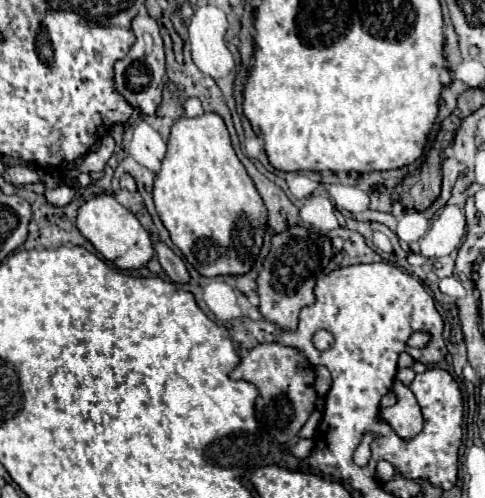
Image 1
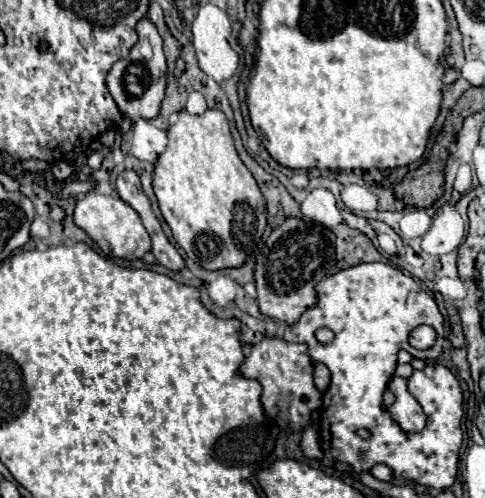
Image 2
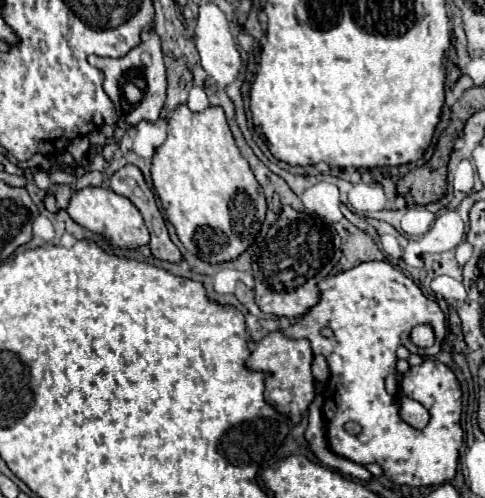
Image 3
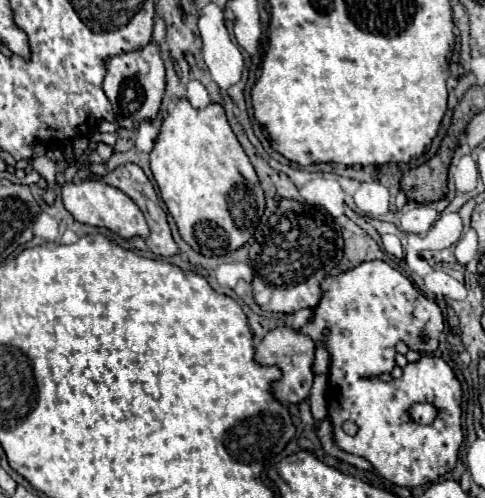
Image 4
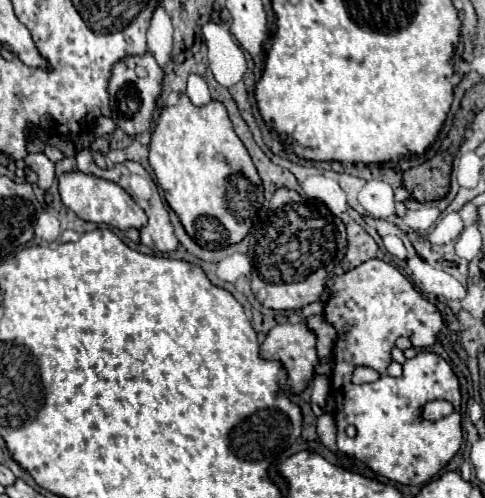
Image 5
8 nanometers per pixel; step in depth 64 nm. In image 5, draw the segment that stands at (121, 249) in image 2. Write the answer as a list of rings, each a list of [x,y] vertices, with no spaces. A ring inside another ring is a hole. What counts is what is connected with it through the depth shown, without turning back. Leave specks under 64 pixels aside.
[[[70,172],[60,176],[60,198],[64,202],[66,208],[70,208],[78,218],[86,220],[86,222],[94,222],[94,224],[106,224],[112,228],[118,228],[122,232],[136,228],[142,230],[146,224],[146,216],[144,210],[128,196],[128,192],[124,192],[118,184],[112,184],[108,180],[90,176],[90,174],[82,174],[82,172]]]

